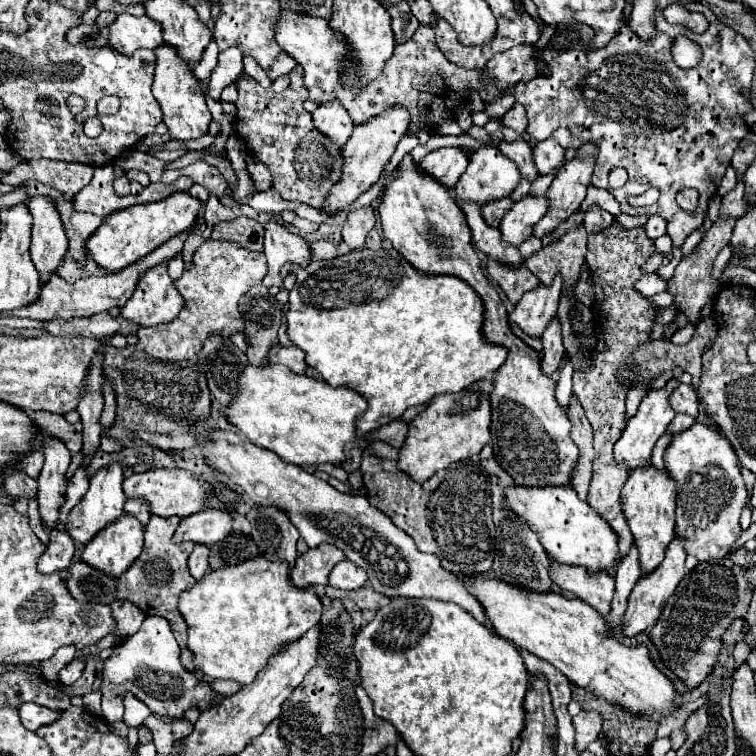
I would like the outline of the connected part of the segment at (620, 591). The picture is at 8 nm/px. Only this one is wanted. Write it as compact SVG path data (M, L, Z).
M632 544L630 552L624 556L624 560L616 568L616 594L612 600L612 610L610 610L610 620L608 620L610 628L614 628L622 620L626 612L626 600L638 578L640 578L640 562L638 562L636 544Z

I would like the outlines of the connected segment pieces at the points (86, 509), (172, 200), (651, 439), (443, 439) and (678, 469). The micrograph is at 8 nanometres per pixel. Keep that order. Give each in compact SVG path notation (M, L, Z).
M114 462L114 464L108 464L108 466L100 468L90 478L90 488L88 488L86 496L80 500L80 504L76 504L76 508L72 508L72 512L68 516L68 522L66 522L66 530L74 540L86 544L104 526L108 526L116 518L120 518L120 514L124 514L126 496L124 496L124 490L122 490L122 482L124 482L124 466L120 462Z
M174 192L164 200L130 206L118 212L112 212L104 218L102 226L90 236L86 242L88 252L94 256L94 262L108 272L118 272L136 260L144 258L170 238L178 236L180 232L188 232L198 218L202 202L188 192Z
M670 378L664 388L648 390L648 394L640 402L638 412L628 420L626 430L622 432L620 440L614 444L614 458L616 458L616 462L624 462L628 466L628 470L634 470L634 468L638 468L638 466L642 466L642 464L646 464L650 460L656 440L666 432L668 424L676 416L676 412L672 412L672 406L668 404L668 396L670 396L672 390L678 388L678 384L680 382L676 378Z
M478 380L476 384L464 388L464 392L436 396L430 406L410 422L408 438L400 448L398 468L408 472L414 480L424 482L434 472L448 468L454 462L478 456L490 442L490 392L492 380Z
M696 422L674 436L664 460L664 468L678 482L676 534L686 538L686 552L696 556L700 562L728 556L732 544L742 534L740 512L748 496L736 450L718 426Z

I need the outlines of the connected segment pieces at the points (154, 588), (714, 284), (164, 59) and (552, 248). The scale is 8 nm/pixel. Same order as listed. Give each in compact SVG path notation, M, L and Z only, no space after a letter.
M150 516L150 522L146 524L144 550L138 556L138 560L118 580L118 600L130 600L146 614L164 616L172 624L172 630L180 648L186 648L188 624L184 616L180 616L178 612L178 598L184 590L192 588L196 580L190 576L188 566L186 566L186 560L194 544L172 544L172 536L176 528L180 526L180 522L182 522L180 516L172 516L168 520L164 520L162 516Z
M726 216L726 218L716 218L716 222L712 224L712 228L704 234L704 238L700 240L700 244L680 260L670 284L668 284L668 292L672 292L676 296L676 304L680 306L680 312L684 312L692 324L698 322L700 318L700 310L702 306L714 298L714 294L718 292L720 288L720 282L718 280L712 280L710 278L710 270L712 270L712 264L714 264L714 258L718 256L718 252L730 242L732 238L732 228L736 224L736 218L732 216Z
M166 42L160 44L160 48L156 48L154 52L156 52L156 70L154 70L152 92L164 112L164 122L170 130L170 136L174 140L200 138L202 134L208 132L208 124L212 122L212 116L206 106L206 96L200 88L200 82L192 74L192 66L186 60L180 60L180 54L172 50L172 46Z
M584 224L574 226L568 230L560 240L542 246L534 256L524 260L524 266L538 276L542 284L550 284L556 272L562 272L564 278L564 290L572 290L578 276L580 276L580 266L586 256L586 240L588 232Z

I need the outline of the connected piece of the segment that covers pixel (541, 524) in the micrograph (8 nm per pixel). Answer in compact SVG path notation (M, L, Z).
M516 486L516 488L508 488L504 490L510 508L520 516L520 520L530 526L532 532L536 532L540 544L544 546L544 550L550 554L552 560L560 560L560 564L572 564L572 566L582 566L586 568L586 572L590 576L610 570L616 566L618 558L620 558L620 550L618 550L618 538L616 532L612 530L612 526L596 512L592 510L592 506L584 500L580 500L576 496L576 492L568 486L542 486L542 488L524 488L524 486Z

